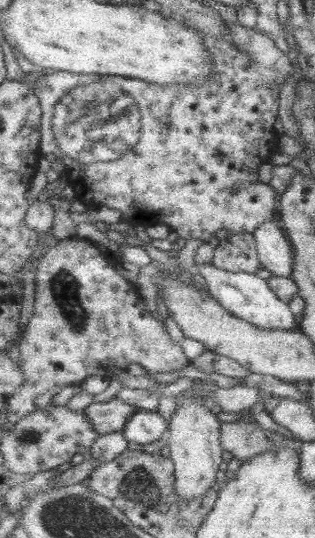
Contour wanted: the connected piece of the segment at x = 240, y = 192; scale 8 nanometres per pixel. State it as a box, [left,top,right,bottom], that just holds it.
[32,23,294,241]

